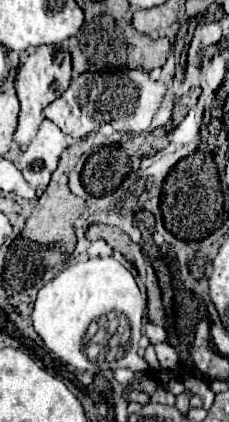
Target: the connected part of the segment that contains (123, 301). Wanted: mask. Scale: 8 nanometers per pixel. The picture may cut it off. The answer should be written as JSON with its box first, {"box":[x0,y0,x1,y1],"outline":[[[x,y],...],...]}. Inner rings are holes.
{"box":[31,257,149,373],"outline":[[[95,257],[87,261],[79,261],[59,275],[55,275],[49,283],[45,283],[35,299],[35,307],[31,313],[33,327],[37,335],[43,339],[49,351],[53,351],[61,361],[77,367],[77,369],[119,369],[127,367],[135,373],[145,371],[149,365],[145,359],[137,355],[139,337],[141,337],[141,319],[147,307],[147,299],[139,291],[135,277],[113,257]]]}

